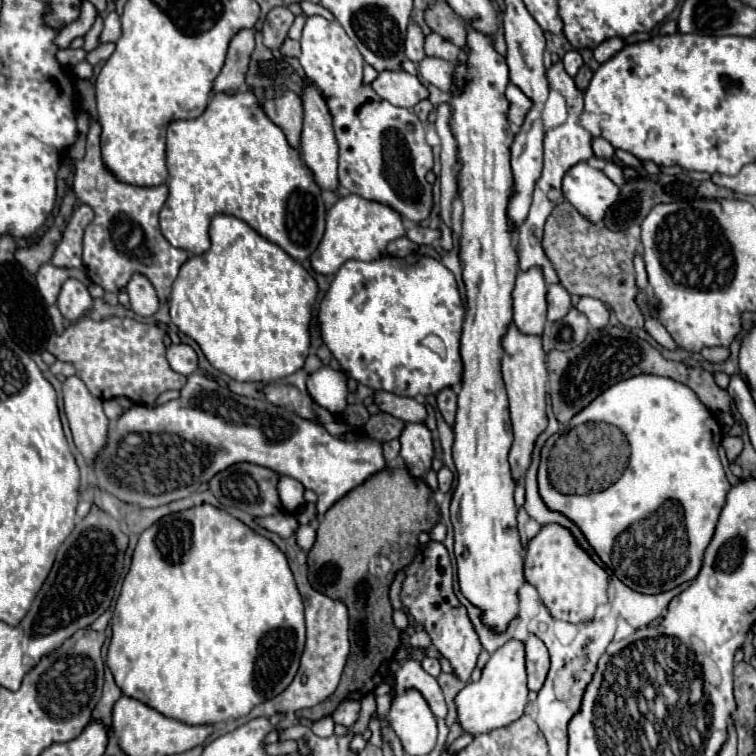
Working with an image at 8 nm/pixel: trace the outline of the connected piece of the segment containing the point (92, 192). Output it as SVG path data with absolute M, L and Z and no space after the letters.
M90 120L90 132L86 140L86 156L76 162L74 170L74 194L82 204L88 204L94 210L94 220L84 232L84 266L88 278L102 286L108 292L118 294L120 288L126 288L134 274L142 274L154 286L160 304L166 304L170 298L170 288L178 276L180 266L188 260L188 252L178 248L178 260L172 258L174 248L162 236L158 226L158 212L168 198L168 188L138 188L118 182L102 162L100 154L100 126Z

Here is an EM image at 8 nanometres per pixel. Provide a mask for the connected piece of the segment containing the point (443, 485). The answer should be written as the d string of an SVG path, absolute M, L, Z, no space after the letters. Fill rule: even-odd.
M442 466L442 468L438 470L438 486L440 486L440 490L442 490L442 492L448 492L448 490L452 488L452 480L454 480L452 472L450 472L446 466Z

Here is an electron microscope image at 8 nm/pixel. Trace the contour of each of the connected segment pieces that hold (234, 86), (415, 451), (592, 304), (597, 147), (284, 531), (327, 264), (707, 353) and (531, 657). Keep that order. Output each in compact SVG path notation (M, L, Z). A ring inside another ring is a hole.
M244 28L232 36L228 54L226 54L226 62L212 84L214 94L218 94L218 92L234 94L246 86L244 76L248 70L252 50L254 50L254 30Z
M406 424L400 442L402 442L400 456L410 476L424 480L426 472L432 468L432 458L434 458L430 430L426 428L426 424Z
M580 298L580 302L576 304L576 308L586 314L586 318L590 320L590 326L592 328L604 328L608 324L608 308L600 302L600 300L594 300L594 298Z
M602 136L592 140L592 150L594 150L594 156L598 156L598 158L604 158L604 160L612 160L614 158L612 144L608 140L604 140Z
M278 512L278 514L272 514L272 516L266 516L266 518L256 518L254 520L258 526L278 534L280 538L290 538L296 528L298 528L298 520L292 516L292 514L284 514L284 512Z
M356 194L338 198L326 216L326 232L318 248L310 254L310 266L316 274L336 274L346 260L376 260L386 254L388 242L404 236L402 218L390 206L368 202Z
M704 348L702 356L710 362L724 362L730 358L730 348Z
M530 634L524 642L524 650L526 650L526 672L528 672L528 688L538 692L546 680L548 668L550 668L550 654L548 648L544 646L544 642Z

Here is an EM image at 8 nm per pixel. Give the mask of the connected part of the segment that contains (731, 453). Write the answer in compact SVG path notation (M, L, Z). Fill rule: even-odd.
M728 436L728 438L724 438L722 446L724 446L724 452L726 452L726 458L728 458L728 462L732 464L732 462L738 458L738 454L742 452L742 438Z

